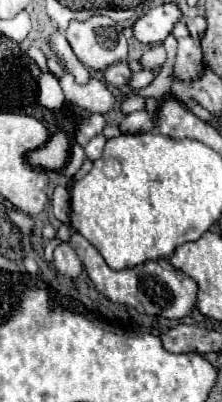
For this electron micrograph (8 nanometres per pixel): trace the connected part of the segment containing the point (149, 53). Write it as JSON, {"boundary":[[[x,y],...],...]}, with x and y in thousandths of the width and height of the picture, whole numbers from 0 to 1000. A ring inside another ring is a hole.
{"boundary":[[[707,109],[707,114],[671,119],[671,124],[653,124],[644,139],[626,144],[626,154],[635,154],[644,174],[689,174],[689,169],[725,164],[743,154],[743,119],[725,109]]]}

